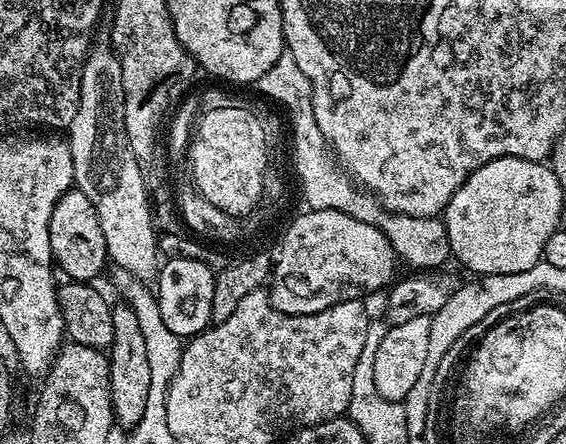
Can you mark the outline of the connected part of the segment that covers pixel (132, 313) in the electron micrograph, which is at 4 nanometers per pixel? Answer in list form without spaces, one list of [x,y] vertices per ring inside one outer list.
[[[124,302],[115,303],[112,307],[112,342],[108,349],[110,361],[110,401],[114,407],[114,418],[119,425],[133,426],[144,416],[144,406],[148,402],[148,386],[152,386],[152,374],[148,367],[148,350],[144,347],[144,333],[140,331],[140,322],[136,319],[136,310]]]

